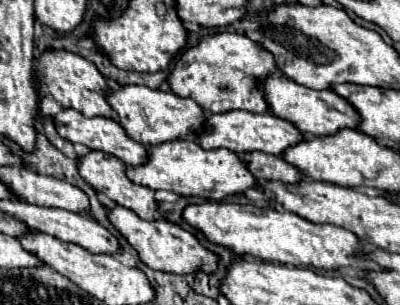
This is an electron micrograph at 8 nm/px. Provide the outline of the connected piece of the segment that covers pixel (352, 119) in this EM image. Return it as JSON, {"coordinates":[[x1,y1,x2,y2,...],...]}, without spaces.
{"coordinates":[[271,73,265,77,263,95,265,95,265,103,273,115,279,115,281,119,295,123,295,127,299,127,299,131,303,131,303,135,309,135,309,137,311,135,315,135,315,137,317,135,333,135,345,127,355,129,359,123,355,109,345,99,341,99,337,93,315,91,315,89,297,85,295,81,283,77,281,73]]}

